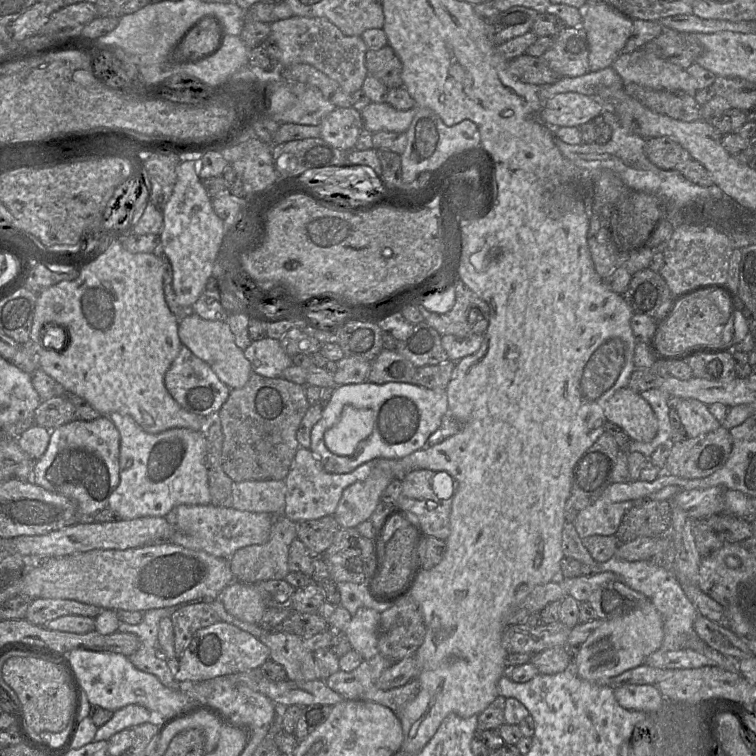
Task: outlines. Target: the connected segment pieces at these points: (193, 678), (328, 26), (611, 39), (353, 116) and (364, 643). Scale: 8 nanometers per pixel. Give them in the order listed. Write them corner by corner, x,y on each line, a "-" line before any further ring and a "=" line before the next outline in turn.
219,621
195,632
175,663
174,676
180,682
202,682
215,677
257,670
270,659
270,649
258,638
232,624
=
291,16
286,19
275,20
270,24
269,39
272,39
279,49
279,68
283,69
296,64
310,64
335,80
341,88
353,94
361,89
368,75
365,65
365,55
368,50
361,36
346,36
340,29
326,18
=
603,2
586,5
582,26
590,44
590,71
596,72
610,67
622,53
632,34
633,20
=
336,107
320,122
320,138
332,146
351,151
363,128
361,111
355,107
=
360,608
352,616
343,633
349,639
351,648
368,660
379,653
378,624
380,613
370,608

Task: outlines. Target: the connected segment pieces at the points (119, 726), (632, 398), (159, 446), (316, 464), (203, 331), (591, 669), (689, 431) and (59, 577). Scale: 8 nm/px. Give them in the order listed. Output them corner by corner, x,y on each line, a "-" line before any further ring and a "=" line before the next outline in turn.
130,704
113,712
111,719
98,727
94,741
108,741
114,734
128,728
134,728
146,722
157,723
154,715
145,707
=
629,387
614,392
605,406
606,420
618,425
631,440
650,442
657,434
658,420
649,403
=
112,412
106,417
113,422
120,435
119,484
110,495
107,506
118,515
118,519
165,517
172,508
179,505
210,504
206,438
202,431
173,428
158,434
150,434
145,432
129,415
=
299,448
284,479
286,485
285,507
282,514
294,522
319,519
333,515
343,490
351,484
365,480
372,472
376,458
355,470
344,474
334,474
324,469
323,463
308,448
=
189,313
180,319
178,336
181,344
207,363
219,380
230,390
242,388
253,373
250,362
245,358
243,350
236,345
226,321
206,320
194,313
=
646,601
630,613
604,621
593,631
572,659
573,672
581,679
589,682
607,682
619,674
638,667
663,642
663,619
651,601
=
681,399
676,407
687,438
716,430
720,422
709,412
708,406
696,399
=
166,541
126,550
96,549
48,559
25,575
20,595
27,595
33,600
38,598
69,599
102,609
145,612
203,599
216,599
234,581
236,580
228,559

